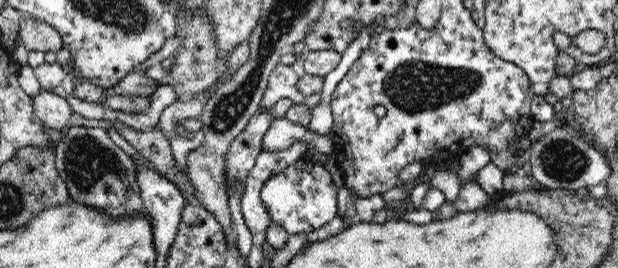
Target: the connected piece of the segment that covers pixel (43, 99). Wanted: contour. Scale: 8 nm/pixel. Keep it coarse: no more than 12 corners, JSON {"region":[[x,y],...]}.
{"region":[[42,90],[32,98],[44,126],[70,128],[68,100]]}

